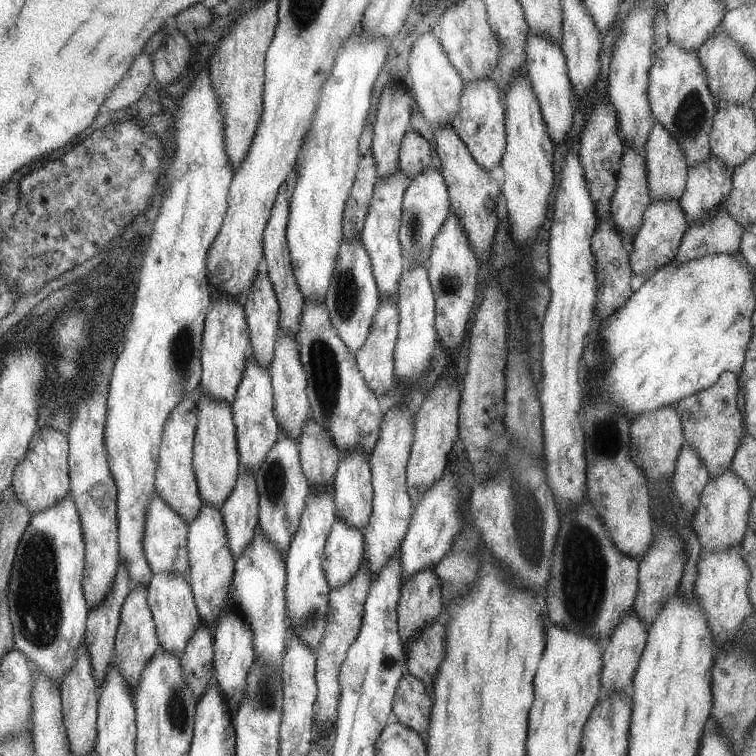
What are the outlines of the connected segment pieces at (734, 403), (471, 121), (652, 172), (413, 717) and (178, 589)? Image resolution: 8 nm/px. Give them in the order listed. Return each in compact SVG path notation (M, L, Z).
M730 371L723 372L708 390L682 398L676 407L682 419L685 441L698 452L711 477L724 474L731 466L738 445L745 433L745 414L741 407L741 382Z
M490 77L484 80L465 82L460 96L460 110L454 118L452 126L456 128L460 140L466 143L472 158L478 166L491 171L500 165L507 145L505 129L505 105L496 81Z
M655 123L645 144L650 202L682 198L689 173L688 162L674 136Z
M405 672L396 687L392 701L393 719L418 732L428 730L428 716L432 710L430 694L422 680Z
M160 572L152 575L152 582L147 586L148 606L152 613L152 620L156 625L158 642L160 649L174 656L182 656L190 638L196 634L200 628L201 618L196 602L194 602L194 593L190 588L187 576L183 574L174 574L174 572Z

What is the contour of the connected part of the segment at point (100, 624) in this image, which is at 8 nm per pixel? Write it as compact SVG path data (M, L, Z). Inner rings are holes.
M119 560L118 572L116 573L114 582L112 582L112 586L110 586L108 596L104 598L104 602L100 602L96 608L89 609L88 611L87 627L86 632L84 633L83 646L88 648L90 664L92 664L92 676L96 678L99 684L104 682L104 676L106 676L106 672L110 670L110 665L114 657L115 636L120 624L120 610L131 589L130 576L128 576L126 564L124 564L122 560Z

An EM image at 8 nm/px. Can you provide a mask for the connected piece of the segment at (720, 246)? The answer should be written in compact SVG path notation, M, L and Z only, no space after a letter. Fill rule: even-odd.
M726 207L714 210L700 224L692 224L682 236L676 260L686 264L709 254L739 255L742 226L726 212Z

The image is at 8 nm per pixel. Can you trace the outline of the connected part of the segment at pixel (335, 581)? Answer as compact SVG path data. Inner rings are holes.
M336 520L324 550L323 568L330 590L350 582L364 558L364 535L358 528Z

